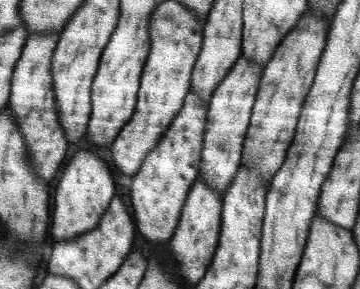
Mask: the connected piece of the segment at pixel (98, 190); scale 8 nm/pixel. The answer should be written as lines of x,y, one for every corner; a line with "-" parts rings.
86,144
87,148
81,150
80,146
72,153
65,171
59,175
54,184
54,215
51,230
55,240
65,241
93,231
111,206
109,202
115,194
115,178
109,170
110,164
99,156
95,146

